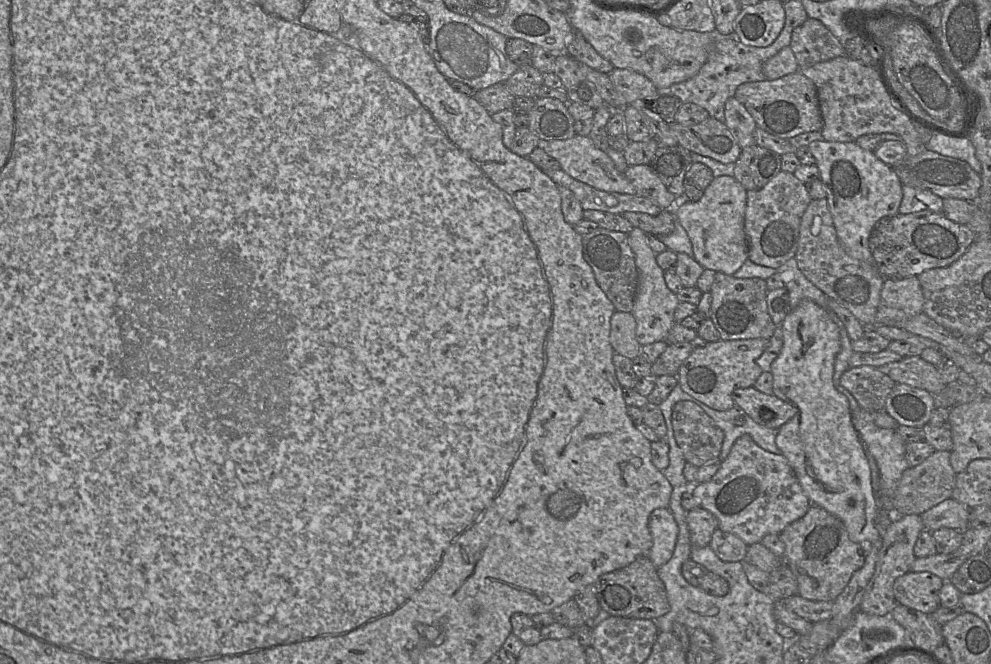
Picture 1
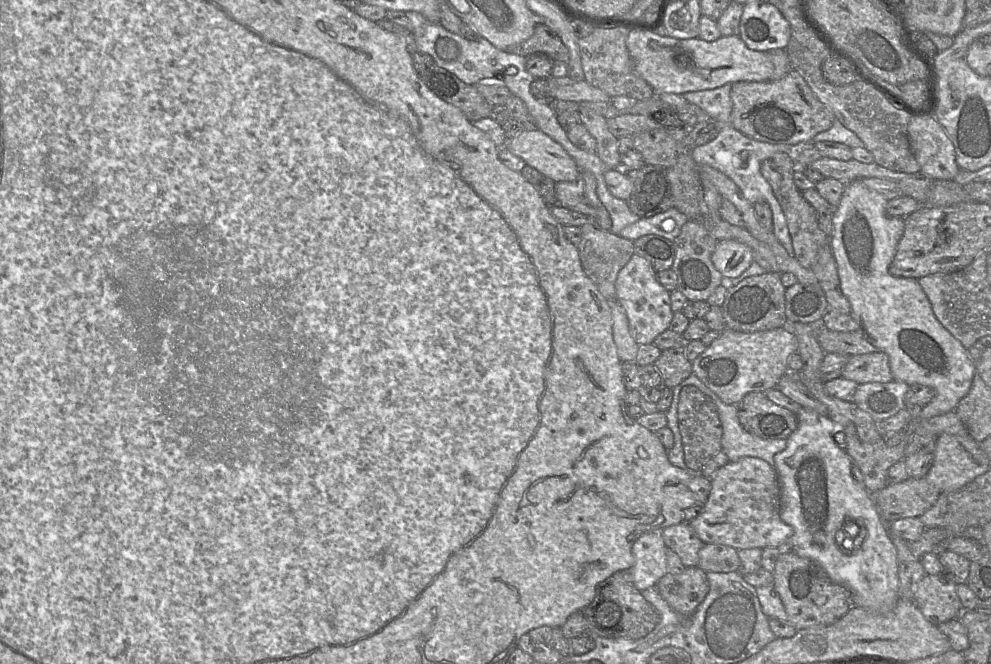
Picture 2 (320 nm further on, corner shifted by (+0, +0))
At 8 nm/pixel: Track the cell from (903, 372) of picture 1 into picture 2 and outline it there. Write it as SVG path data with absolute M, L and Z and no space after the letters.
M884 352L849 356L842 378L859 385L871 382L888 383L894 380L888 355Z

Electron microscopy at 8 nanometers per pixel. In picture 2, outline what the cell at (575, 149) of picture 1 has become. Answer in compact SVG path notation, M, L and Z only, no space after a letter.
M525 127L520 134L507 139L503 147L555 183L574 181L581 174L566 150L537 127Z

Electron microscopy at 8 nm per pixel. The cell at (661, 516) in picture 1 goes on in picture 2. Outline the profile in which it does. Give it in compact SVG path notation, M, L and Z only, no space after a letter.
M660 531L646 532L635 541L634 565L630 570L637 590L641 592L656 585L668 573L667 549Z

